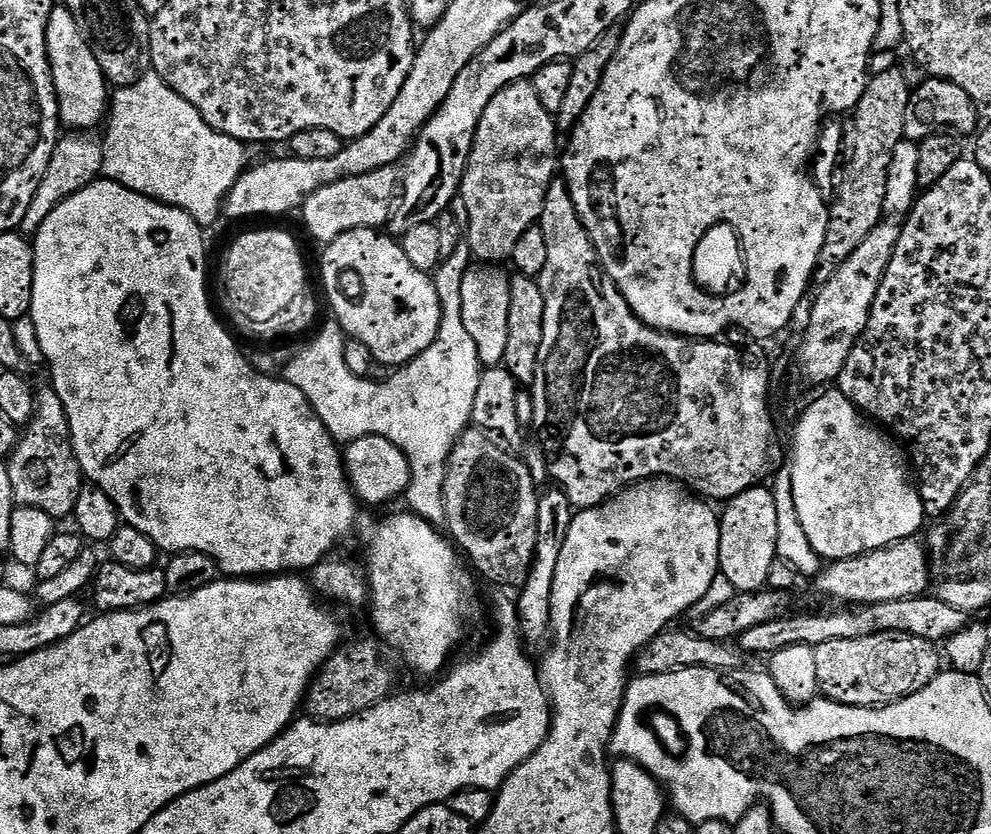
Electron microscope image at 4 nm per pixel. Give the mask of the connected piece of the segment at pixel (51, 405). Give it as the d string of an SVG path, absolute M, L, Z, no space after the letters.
M50 386L37 391L34 396L34 408L32 419L19 433L16 447L7 457L8 473L12 483L12 494L17 505L25 508L37 508L52 516L53 521L61 522L73 515L76 510L76 499L82 487L82 473L80 464L72 449L72 442L68 435L68 415L64 412L64 403L58 398L58 394Z

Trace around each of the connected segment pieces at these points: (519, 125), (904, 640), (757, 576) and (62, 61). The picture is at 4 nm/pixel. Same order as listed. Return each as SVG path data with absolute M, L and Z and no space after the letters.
M528 80L508 84L486 106L472 136L472 149L458 193L459 199L464 199L467 251L474 260L478 259L475 261L482 264L509 261L522 234L539 221L548 188L554 183L555 176L552 175L558 172L556 136L558 129L553 113L547 112L542 102L538 102L538 94Z
M879 632L866 638L822 642L814 647L818 689L823 699L849 704L851 708L895 704L922 690L941 671L942 656L936 648L933 641L905 632Z
M771 487L747 488L723 505L720 517L720 576L729 589L741 592L761 591L768 583L768 572L777 563L776 539L780 511L775 506Z
M62 6L53 7L48 19L48 65L51 66L52 84L57 95L59 121L70 130L92 130L105 119L108 110L108 83L98 66L97 59L88 49L70 10Z

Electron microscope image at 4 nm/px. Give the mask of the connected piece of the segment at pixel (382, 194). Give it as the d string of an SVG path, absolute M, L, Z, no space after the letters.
M395 167L378 168L357 176L348 176L345 180L339 180L330 186L322 186L316 192L304 197L302 205L304 228L314 239L321 240L321 245L324 246L350 230L358 230L359 228L383 229L388 223L388 217L392 215L397 196L398 172Z

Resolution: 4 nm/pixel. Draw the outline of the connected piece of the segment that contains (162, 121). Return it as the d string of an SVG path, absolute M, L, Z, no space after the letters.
M155 74L141 75L136 83L129 88L119 89L111 97L107 124L108 133L102 136L103 179L113 180L124 188L148 196L151 200L157 200L159 204L180 208L201 226L221 219L224 199L246 169L245 145L241 141L212 129L198 114L198 110L190 106L188 100L183 100L161 76Z

